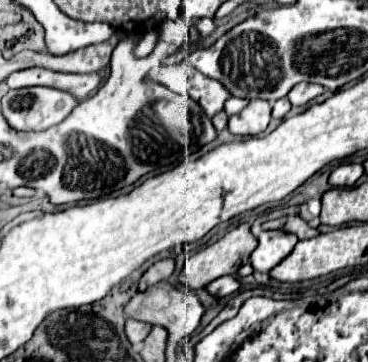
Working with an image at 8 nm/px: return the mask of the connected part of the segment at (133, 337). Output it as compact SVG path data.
M128 319L126 321L126 335L128 335L128 339L130 339L132 345L142 343L148 337L150 331L152 331L152 325L150 323L136 321L136 319Z

